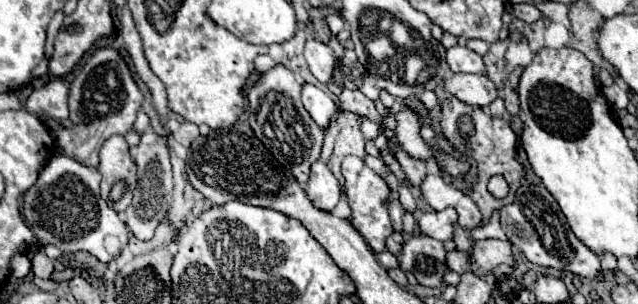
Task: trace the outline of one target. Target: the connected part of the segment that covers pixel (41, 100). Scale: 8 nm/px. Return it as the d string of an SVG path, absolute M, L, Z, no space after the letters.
M71 77L53 79L45 87L35 89L29 99L25 101L25 109L37 117L43 119L43 115L55 115L55 119L67 119L67 83L71 83Z

